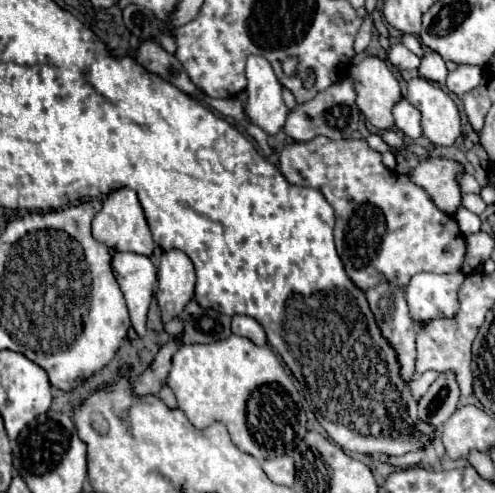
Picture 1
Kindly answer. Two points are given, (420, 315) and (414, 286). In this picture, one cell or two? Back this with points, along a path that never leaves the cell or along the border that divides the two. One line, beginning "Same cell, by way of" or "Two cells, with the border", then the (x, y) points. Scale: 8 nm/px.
Same cell, by way of (426, 311)

